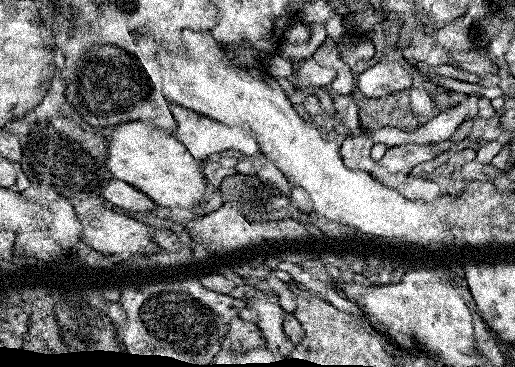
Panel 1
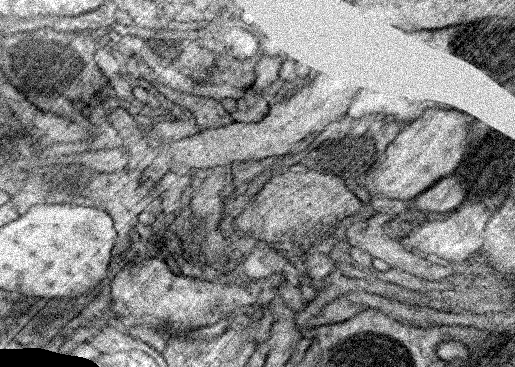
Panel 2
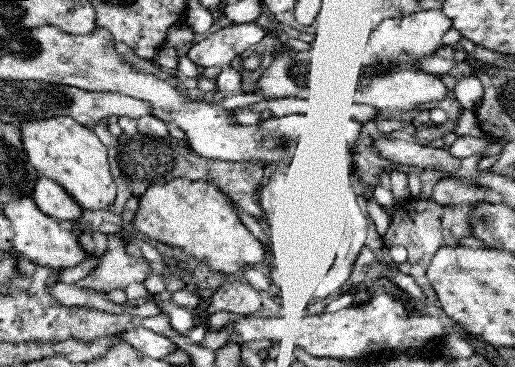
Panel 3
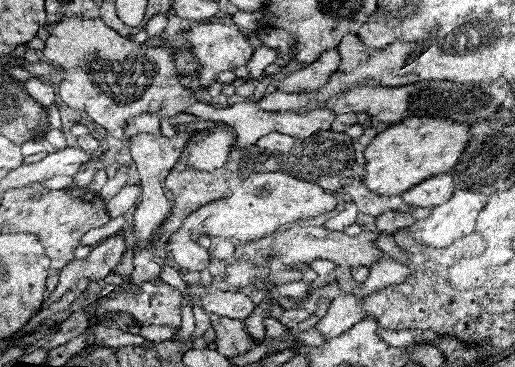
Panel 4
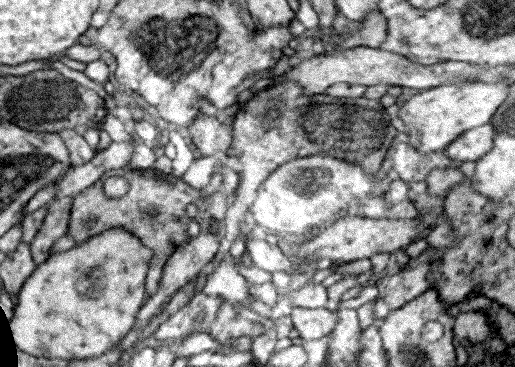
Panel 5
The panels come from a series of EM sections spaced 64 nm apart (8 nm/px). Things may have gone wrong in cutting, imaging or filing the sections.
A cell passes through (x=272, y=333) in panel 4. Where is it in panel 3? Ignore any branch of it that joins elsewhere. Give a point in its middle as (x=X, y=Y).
(x=213, y=341)

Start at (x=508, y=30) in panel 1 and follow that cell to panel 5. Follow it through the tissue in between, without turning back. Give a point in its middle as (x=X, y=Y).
(x=177, y=50)

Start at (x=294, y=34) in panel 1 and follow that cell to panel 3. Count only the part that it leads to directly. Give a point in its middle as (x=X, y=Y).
(x=177, y=36)

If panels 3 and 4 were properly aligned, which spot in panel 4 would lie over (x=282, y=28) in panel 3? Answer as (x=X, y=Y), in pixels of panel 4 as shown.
(x=154, y=27)

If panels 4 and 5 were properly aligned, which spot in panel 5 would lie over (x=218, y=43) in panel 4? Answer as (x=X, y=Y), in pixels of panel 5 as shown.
(x=263, y=2)

